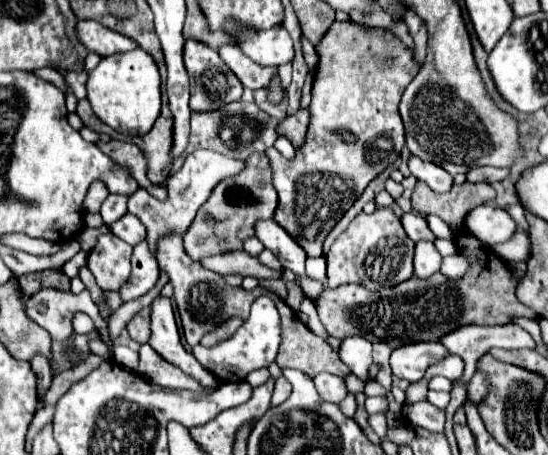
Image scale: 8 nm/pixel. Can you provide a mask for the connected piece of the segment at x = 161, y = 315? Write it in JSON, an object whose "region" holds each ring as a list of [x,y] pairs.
{"region":[[[157,297],[151,305],[151,339],[149,345],[171,365],[179,367],[183,373],[197,379],[197,383],[205,385],[205,389],[217,389],[219,381],[205,371],[197,359],[187,353],[181,345],[181,337],[177,331],[177,323],[173,317],[173,307],[169,299]]]}

